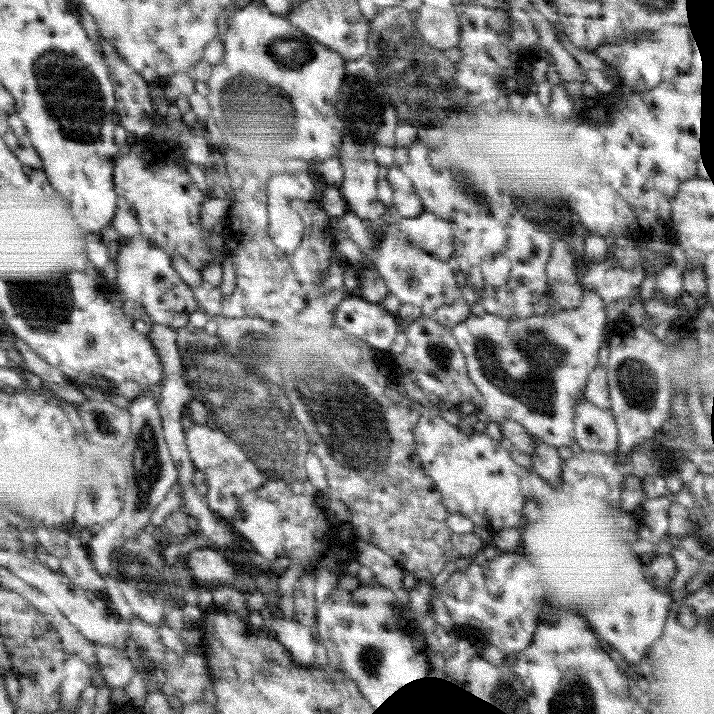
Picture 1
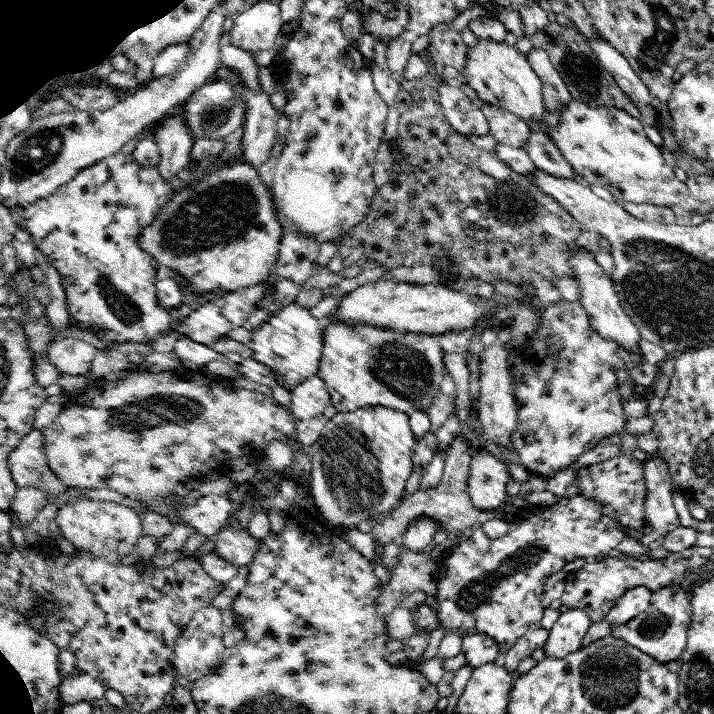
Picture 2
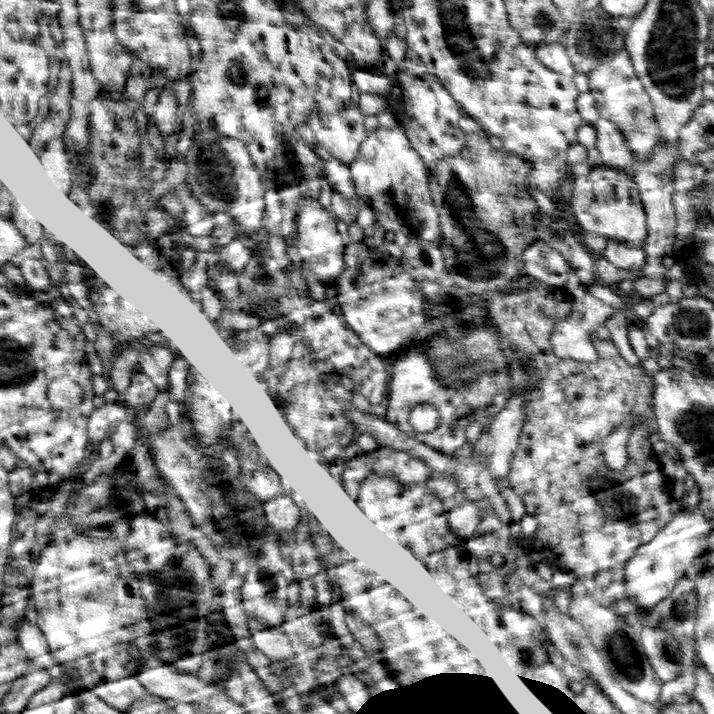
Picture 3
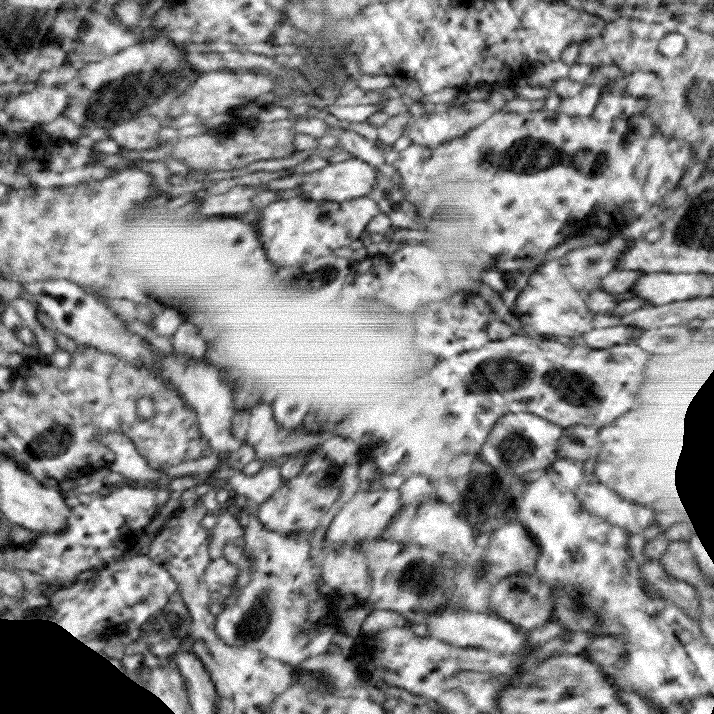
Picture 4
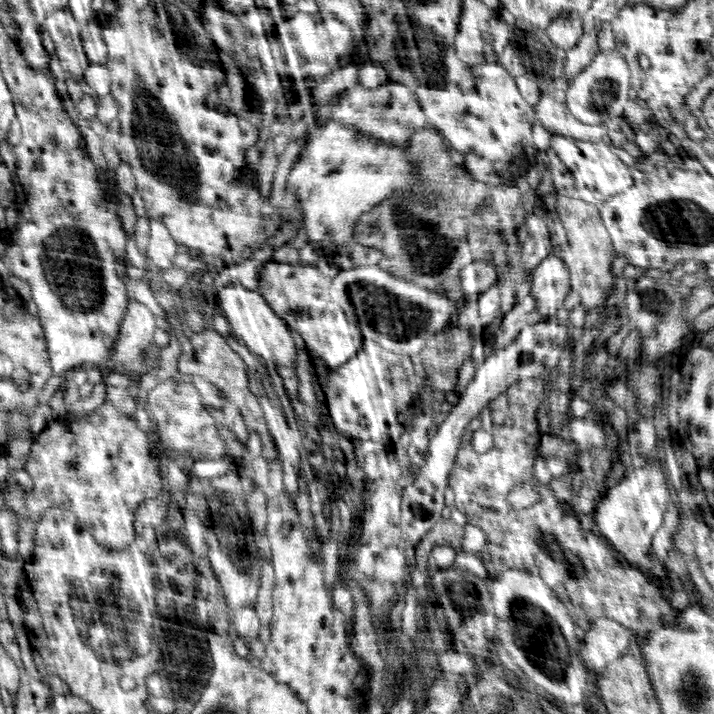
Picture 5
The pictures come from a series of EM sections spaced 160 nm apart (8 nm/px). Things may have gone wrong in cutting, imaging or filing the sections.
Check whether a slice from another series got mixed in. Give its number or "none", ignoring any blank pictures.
2

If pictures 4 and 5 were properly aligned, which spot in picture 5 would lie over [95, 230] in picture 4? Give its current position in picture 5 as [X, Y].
[339, 505]

